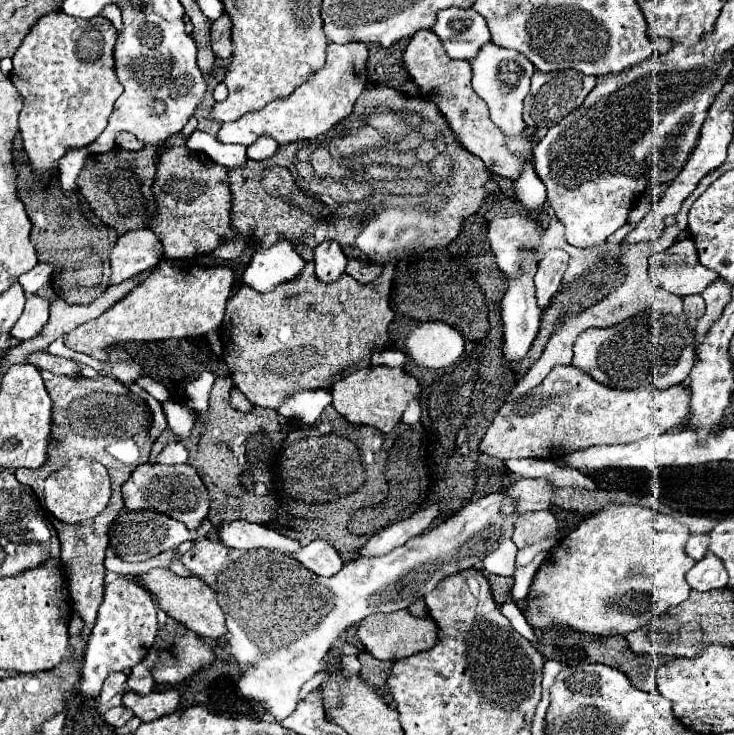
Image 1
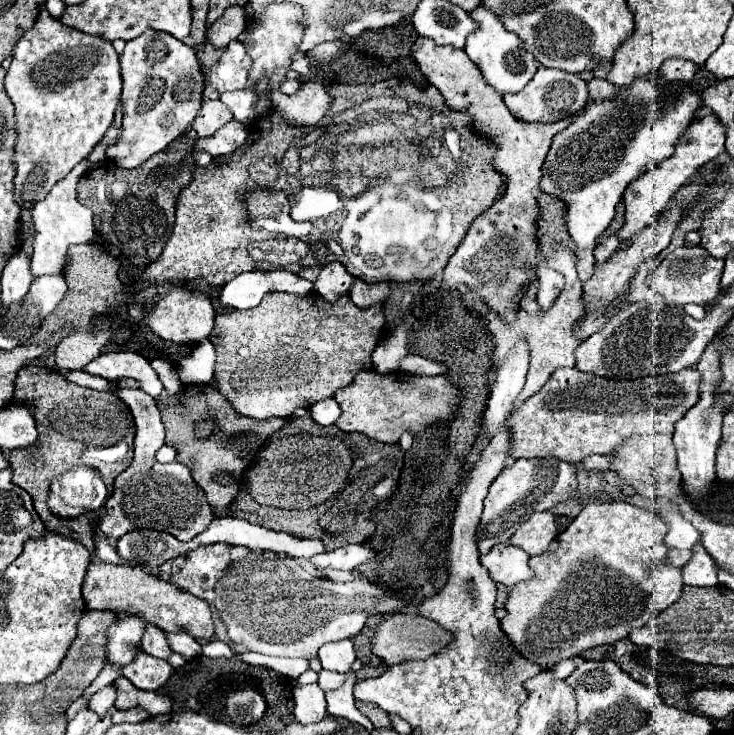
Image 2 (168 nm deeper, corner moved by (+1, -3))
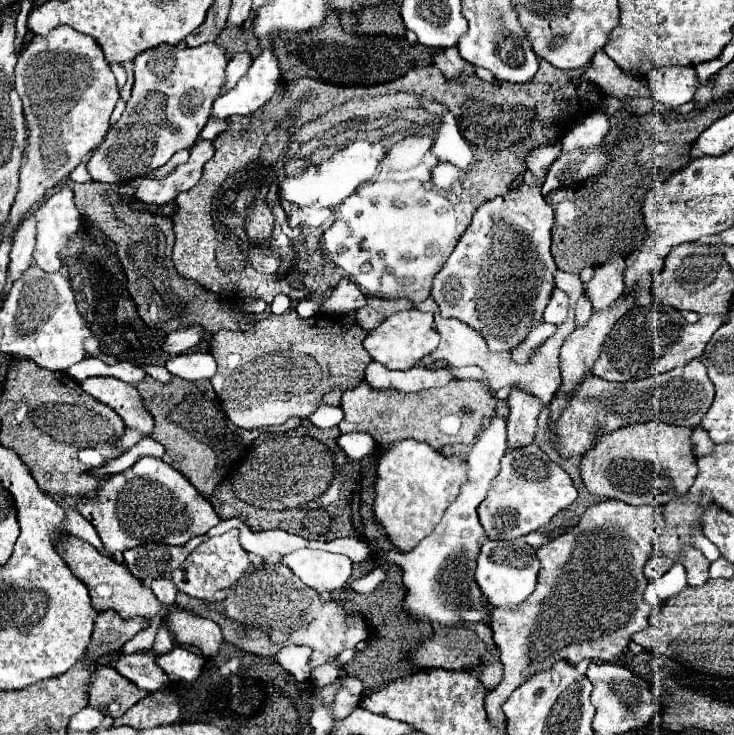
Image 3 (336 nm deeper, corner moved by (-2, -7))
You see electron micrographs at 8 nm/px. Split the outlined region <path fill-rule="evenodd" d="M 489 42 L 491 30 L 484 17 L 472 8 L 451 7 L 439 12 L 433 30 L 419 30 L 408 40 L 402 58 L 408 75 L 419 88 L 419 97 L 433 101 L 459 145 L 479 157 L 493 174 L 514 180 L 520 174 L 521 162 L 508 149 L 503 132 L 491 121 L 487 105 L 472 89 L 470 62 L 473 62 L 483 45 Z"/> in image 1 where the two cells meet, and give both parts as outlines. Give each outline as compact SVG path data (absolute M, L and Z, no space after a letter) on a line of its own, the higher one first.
M472 8L443 9L432 31L443 42L450 59L473 62L483 45L491 42L487 22Z
M419 30L415 33L414 37L408 40L402 58L408 75L419 88L419 97L433 101L445 117L459 145L479 157L493 174L509 180L517 178L521 162L508 149L503 132L491 121L487 105L472 89L473 72L470 62L450 59L443 48L443 42L432 30Z

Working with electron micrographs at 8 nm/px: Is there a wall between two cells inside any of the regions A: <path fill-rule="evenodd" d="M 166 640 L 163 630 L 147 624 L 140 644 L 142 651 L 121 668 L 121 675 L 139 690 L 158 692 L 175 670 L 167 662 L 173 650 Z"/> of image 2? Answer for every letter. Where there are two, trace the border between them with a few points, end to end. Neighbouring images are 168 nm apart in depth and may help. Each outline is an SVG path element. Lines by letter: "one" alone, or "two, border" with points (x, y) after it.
A: two, border (142, 651), (154, 657), (166, 660)

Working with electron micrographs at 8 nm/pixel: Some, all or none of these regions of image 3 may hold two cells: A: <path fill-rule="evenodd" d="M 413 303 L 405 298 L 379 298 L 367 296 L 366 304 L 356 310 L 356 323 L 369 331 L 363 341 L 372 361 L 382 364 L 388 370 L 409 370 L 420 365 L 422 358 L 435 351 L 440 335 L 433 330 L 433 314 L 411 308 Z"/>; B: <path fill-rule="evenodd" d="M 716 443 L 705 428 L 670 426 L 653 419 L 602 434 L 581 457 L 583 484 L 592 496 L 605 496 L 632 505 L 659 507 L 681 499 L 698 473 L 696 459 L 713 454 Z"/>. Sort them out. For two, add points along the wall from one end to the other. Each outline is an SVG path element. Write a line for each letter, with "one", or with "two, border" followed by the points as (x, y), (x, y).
A: two, border (410, 308), (392, 313), (369, 331)
B: two, border (692, 429), (689, 441), (692, 454), (696, 458)

